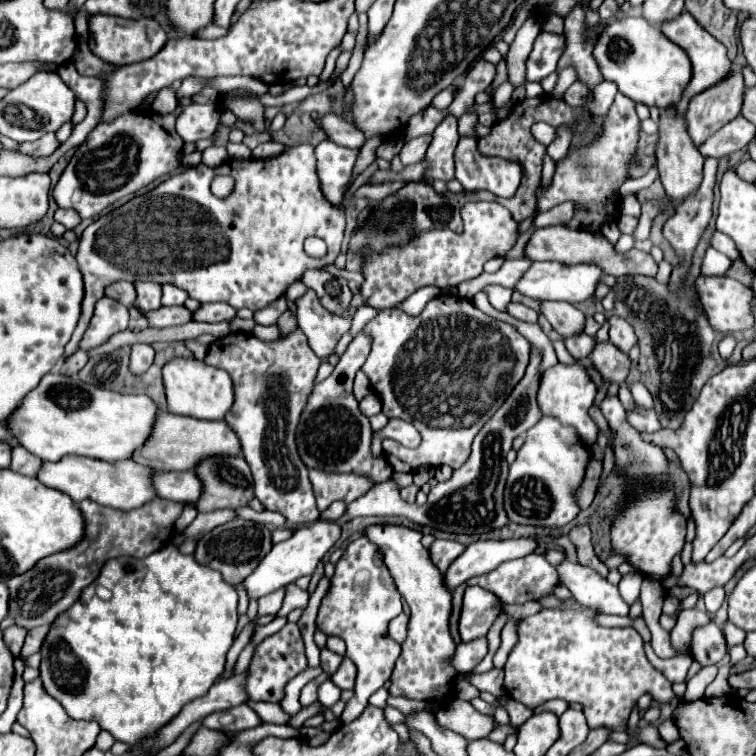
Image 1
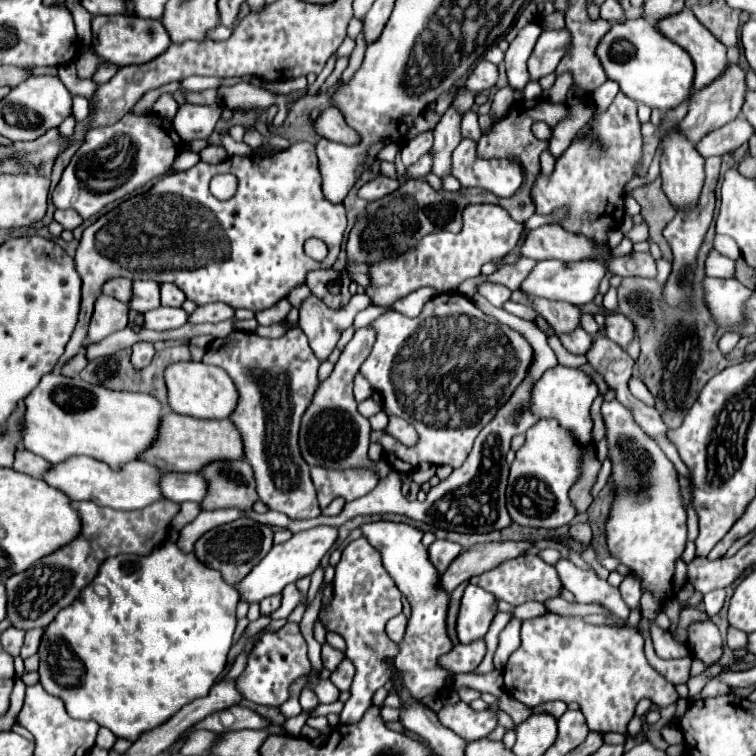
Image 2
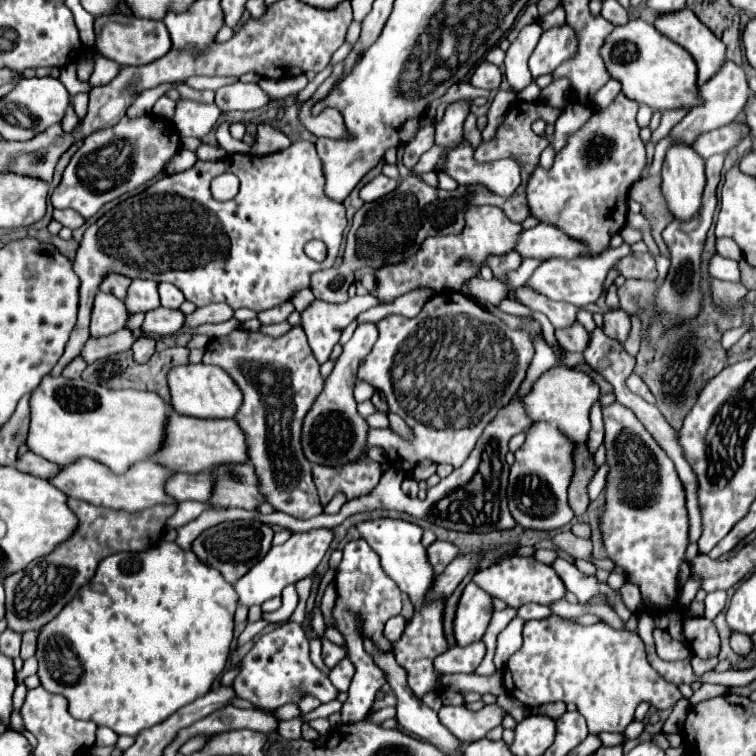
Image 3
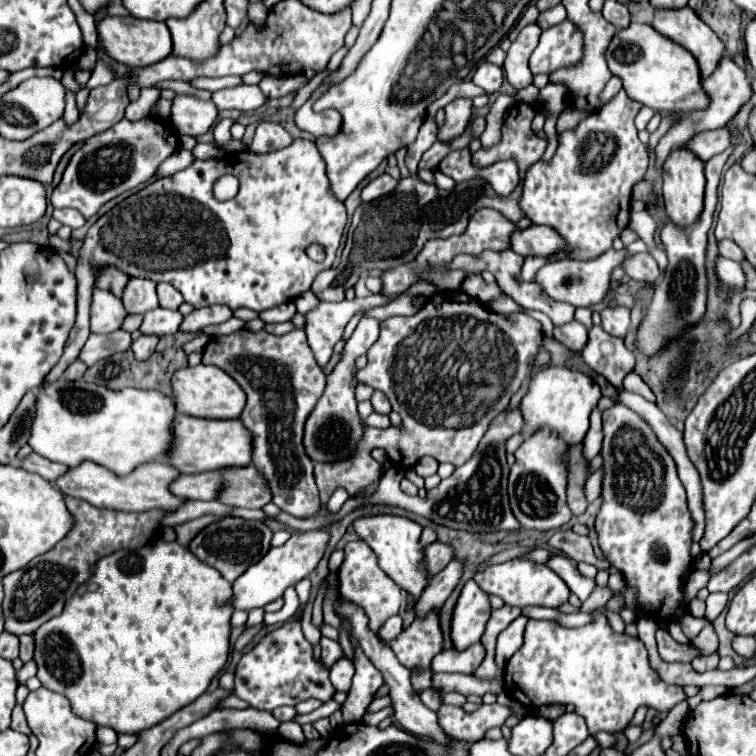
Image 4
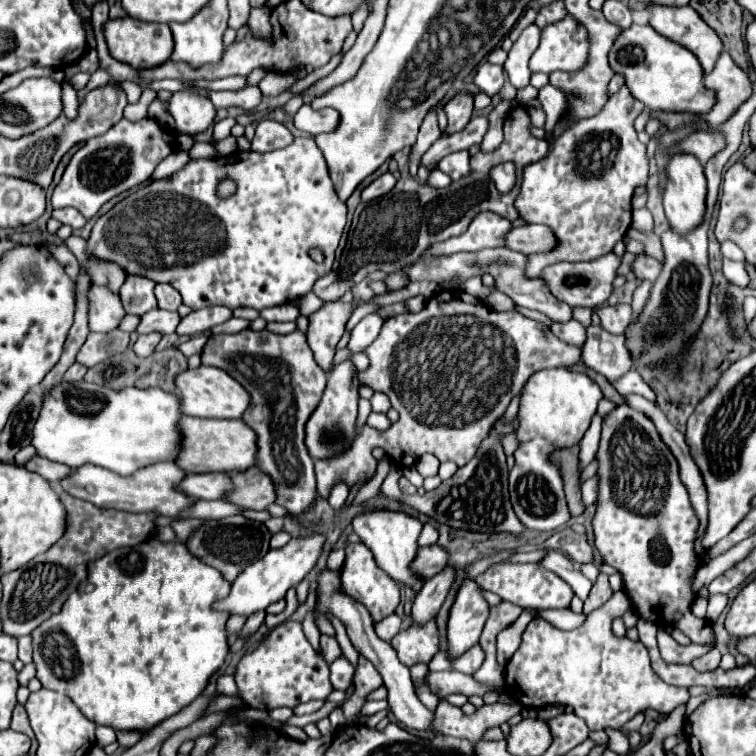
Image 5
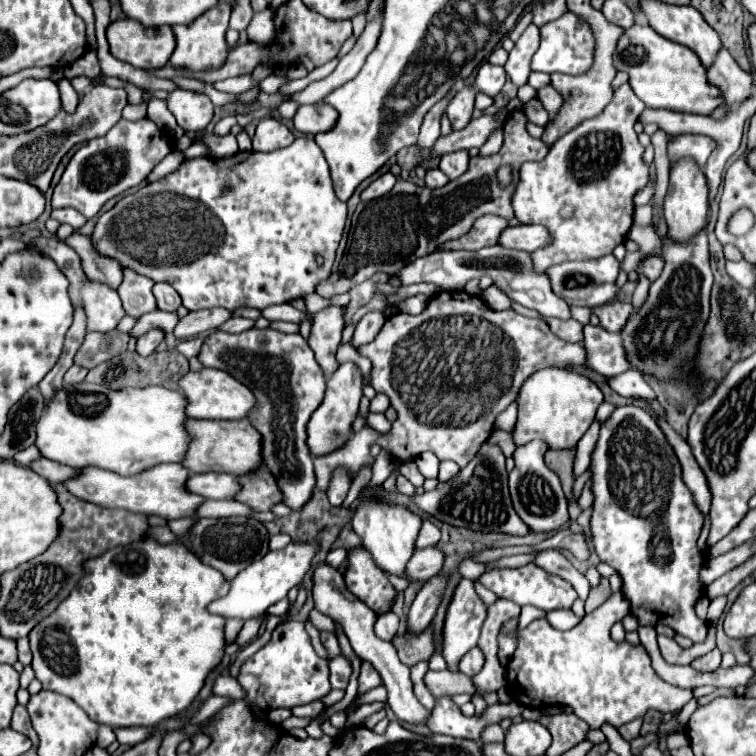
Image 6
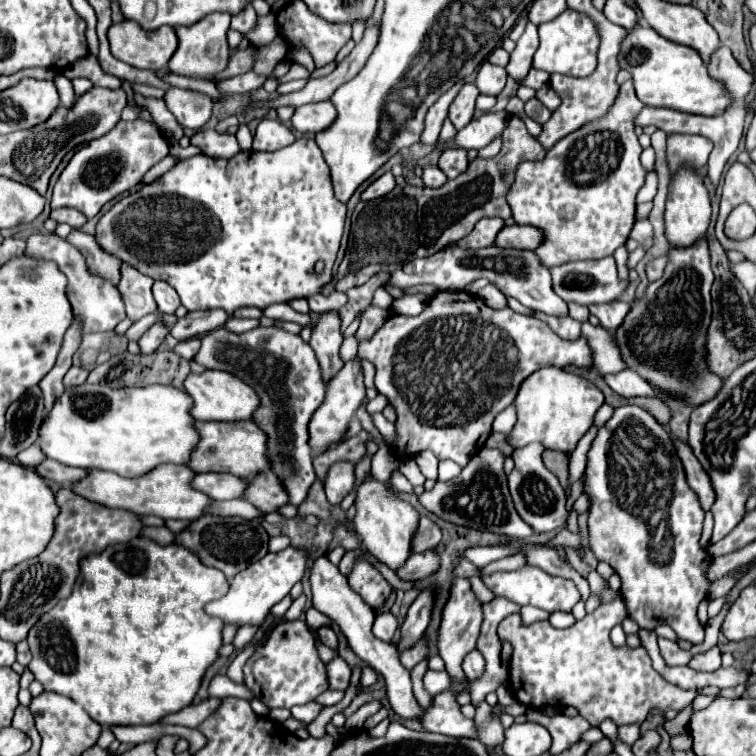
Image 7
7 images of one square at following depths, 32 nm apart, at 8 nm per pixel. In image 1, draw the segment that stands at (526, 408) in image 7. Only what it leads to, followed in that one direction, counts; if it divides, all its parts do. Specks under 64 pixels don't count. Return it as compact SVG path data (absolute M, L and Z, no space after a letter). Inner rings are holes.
M558 362L556 366L544 370L544 374L542 374L538 404L540 404L540 410L544 416L554 416L566 424L572 424L578 430L578 434L584 438L586 444L594 444L598 428L592 422L592 418L588 416L588 408L592 406L594 396L596 396L596 384L592 382L592 378L588 376L584 366L580 366L580 364L566 366L566 364Z

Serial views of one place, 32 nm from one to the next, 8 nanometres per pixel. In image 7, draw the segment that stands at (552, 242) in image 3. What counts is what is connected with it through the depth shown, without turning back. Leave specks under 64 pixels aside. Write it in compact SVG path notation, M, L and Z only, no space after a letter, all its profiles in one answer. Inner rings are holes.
M506 226L496 236L496 244L502 248L518 248L518 250L536 250L544 242L544 232L534 226Z

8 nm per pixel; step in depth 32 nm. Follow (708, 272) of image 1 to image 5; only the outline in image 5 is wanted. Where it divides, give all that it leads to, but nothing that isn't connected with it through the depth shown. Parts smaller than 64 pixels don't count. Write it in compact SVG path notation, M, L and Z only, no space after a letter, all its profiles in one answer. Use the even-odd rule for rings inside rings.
M726 258L722 260L722 274L724 274L724 278L726 278L730 284L736 284L736 286L740 286L740 288L746 288L748 282L750 282L744 264L740 266L740 262L732 262L732 260L726 260Z

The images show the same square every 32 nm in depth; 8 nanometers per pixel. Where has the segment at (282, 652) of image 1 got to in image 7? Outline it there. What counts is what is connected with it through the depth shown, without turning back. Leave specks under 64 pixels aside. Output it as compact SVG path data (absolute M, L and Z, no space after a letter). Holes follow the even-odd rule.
M282 620L272 630L270 638L248 658L244 664L244 686L252 690L252 696L268 708L292 708L316 700L328 690L326 664L320 660L314 636L302 620Z

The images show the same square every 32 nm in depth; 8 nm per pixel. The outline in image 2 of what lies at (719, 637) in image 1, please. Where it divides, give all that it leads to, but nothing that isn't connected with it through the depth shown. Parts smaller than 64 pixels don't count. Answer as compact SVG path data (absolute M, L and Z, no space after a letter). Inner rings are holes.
M712 620L692 624L688 632L688 646L694 658L702 660L704 664L716 664L722 656L722 636Z

